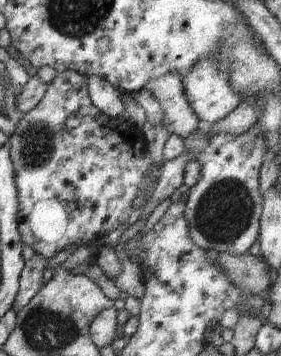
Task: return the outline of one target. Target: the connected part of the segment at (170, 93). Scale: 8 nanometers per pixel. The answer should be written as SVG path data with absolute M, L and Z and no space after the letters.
M167 72L155 80L149 80L140 90L147 90L159 102L163 110L163 126L170 134L187 138L191 132L199 130L200 120L191 110L191 105L185 92L181 77L175 72Z

